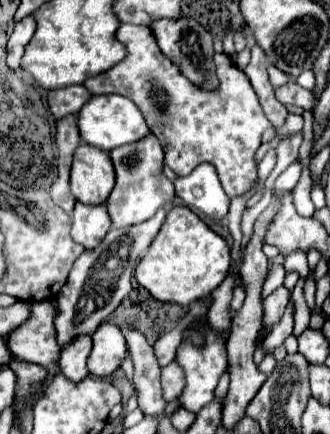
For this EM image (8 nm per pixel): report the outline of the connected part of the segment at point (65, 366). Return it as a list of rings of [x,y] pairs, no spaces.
[[[84,334],[82,338],[74,338],[68,344],[68,348],[64,346],[62,358],[60,358],[62,374],[66,374],[74,382],[78,382],[84,376],[88,376],[86,358],[88,358],[90,350],[92,350],[92,334]]]

